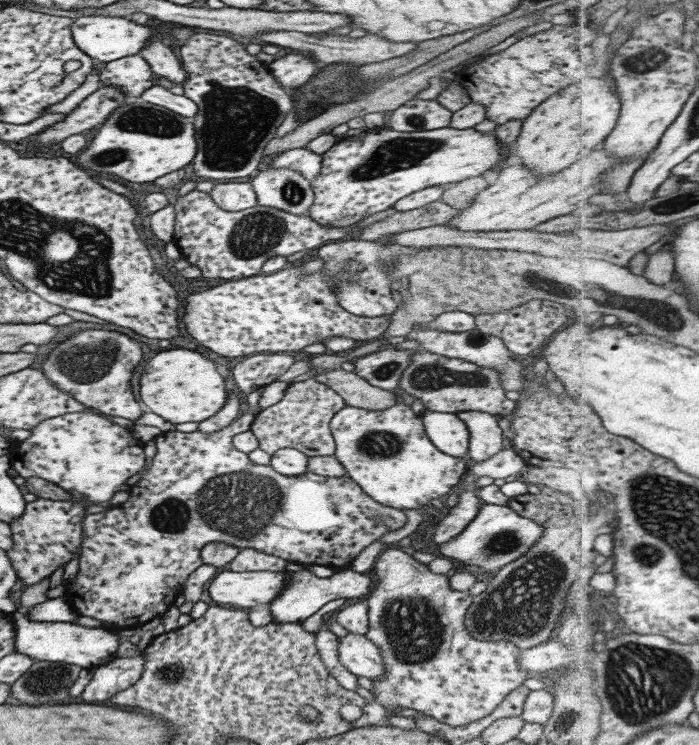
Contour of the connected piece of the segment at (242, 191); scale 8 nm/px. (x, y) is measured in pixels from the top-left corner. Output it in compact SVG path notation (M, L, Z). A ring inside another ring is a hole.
M248 182L216 183L209 194L211 200L226 212L239 212L259 205L252 183Z

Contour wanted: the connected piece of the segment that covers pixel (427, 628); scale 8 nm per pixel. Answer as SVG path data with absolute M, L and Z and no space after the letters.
M385 548L372 564L373 568L371 574L374 576L375 585L366 598L369 622L368 632L366 632L365 636L368 640L371 640L374 644L378 645L387 672L382 680L373 682L374 689L370 692L376 696L376 701L365 704L363 707L363 715L357 720L350 722L354 724L356 728L360 728L360 726L372 726L372 724L374 724L374 726L386 726L389 722L389 716L394 715L391 713L394 705L430 715L436 720L448 724L448 726L466 726L466 724L470 724L476 720L480 720L480 718L484 718L484 716L492 714L492 712L506 699L506 696L509 696L527 680L529 677L528 673L525 672L524 668L520 668L520 664L518 664L518 655L522 653L522 650L518 648L516 644L504 642L504 640L498 642L482 642L482 640L476 640L476 638L468 634L468 630L466 630L465 626L465 616L468 607L472 605L474 597L470 596L468 591L462 592L452 589L447 574L433 573L428 565L420 563L412 556L412 551L401 548Z

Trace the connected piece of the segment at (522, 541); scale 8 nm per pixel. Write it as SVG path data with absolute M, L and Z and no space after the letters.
M484 503L474 520L464 528L460 535L440 545L440 554L447 559L458 562L466 562L480 566L482 572L496 572L502 566L506 566L512 560L518 560L524 556L544 534L544 525L536 521L520 516L508 504Z

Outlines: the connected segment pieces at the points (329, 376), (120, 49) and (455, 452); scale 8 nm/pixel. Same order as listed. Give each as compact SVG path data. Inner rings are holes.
M342 368L322 371L315 377L342 395L347 405L366 410L384 410L394 406L403 396L397 391L387 391L372 386L366 379Z
M104 15L79 17L72 21L70 30L76 46L98 63L109 63L139 54L156 36L152 28L138 24L132 18Z
M424 411L423 424L432 444L454 457L468 456L470 432L456 413Z

